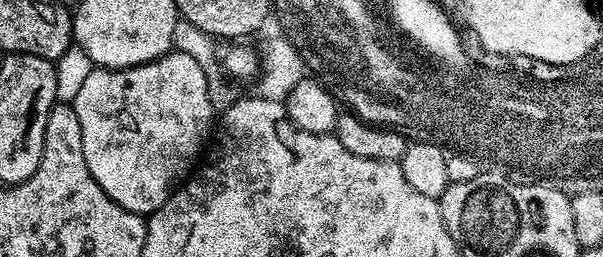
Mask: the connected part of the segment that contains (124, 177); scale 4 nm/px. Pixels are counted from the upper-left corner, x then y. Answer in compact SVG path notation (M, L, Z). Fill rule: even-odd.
M177 50L131 68L95 66L72 103L80 122L84 162L92 178L100 182L100 190L104 190L112 202L124 206L124 210L139 214L149 214L164 206L175 188L191 175L216 124L216 105L210 98L210 84L200 62Z

